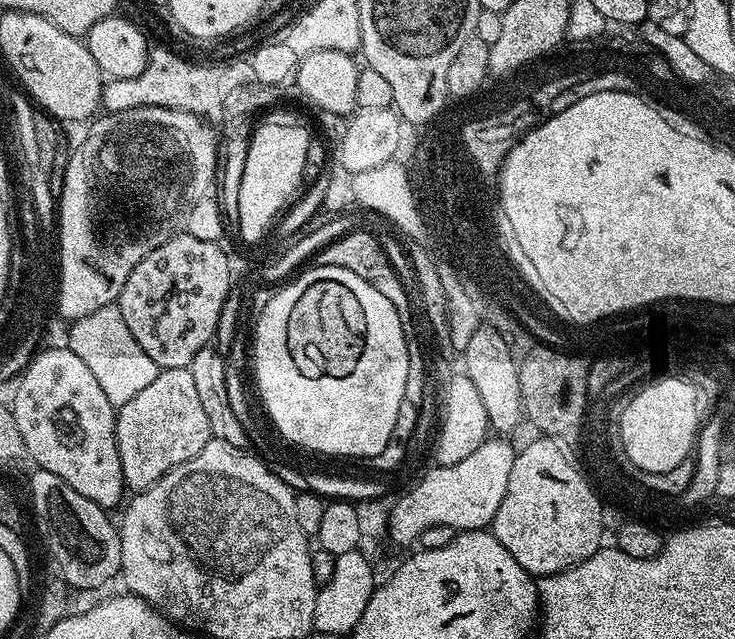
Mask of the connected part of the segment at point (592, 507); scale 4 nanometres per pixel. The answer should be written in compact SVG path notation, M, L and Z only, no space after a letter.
M535 439L516 453L514 466L510 466L510 482L506 482L506 494L490 531L529 576L543 578L580 564L602 547L604 508L589 477L568 461L567 451L557 441Z

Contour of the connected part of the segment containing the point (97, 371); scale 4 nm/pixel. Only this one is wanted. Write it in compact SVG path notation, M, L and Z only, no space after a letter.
M107 304L87 316L88 320L78 323L75 331L66 332L66 344L82 362L98 378L98 386L102 386L102 394L114 406L130 402L145 386L150 386L154 378L158 378L161 368L134 342L134 334L130 334L130 326L122 319L119 307L116 304Z

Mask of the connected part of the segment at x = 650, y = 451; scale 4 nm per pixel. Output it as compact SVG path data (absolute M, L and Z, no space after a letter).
M680 377L656 378L653 384L645 383L639 391L629 395L627 399L628 405L622 412L620 420L620 438L622 450L634 466L647 472L669 472L674 466L687 461L693 455L702 425L702 416L700 418L702 396L696 385Z

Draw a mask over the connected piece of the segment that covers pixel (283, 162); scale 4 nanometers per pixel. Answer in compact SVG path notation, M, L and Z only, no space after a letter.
M268 120L265 124L260 122L253 127L242 170L242 178L249 185L252 183L252 189L249 192L247 189L238 202L241 241L258 243L267 234L268 227L272 228L277 217L293 203L294 197L305 183L303 170L306 152L313 139L313 133L308 133L307 126L296 120Z

